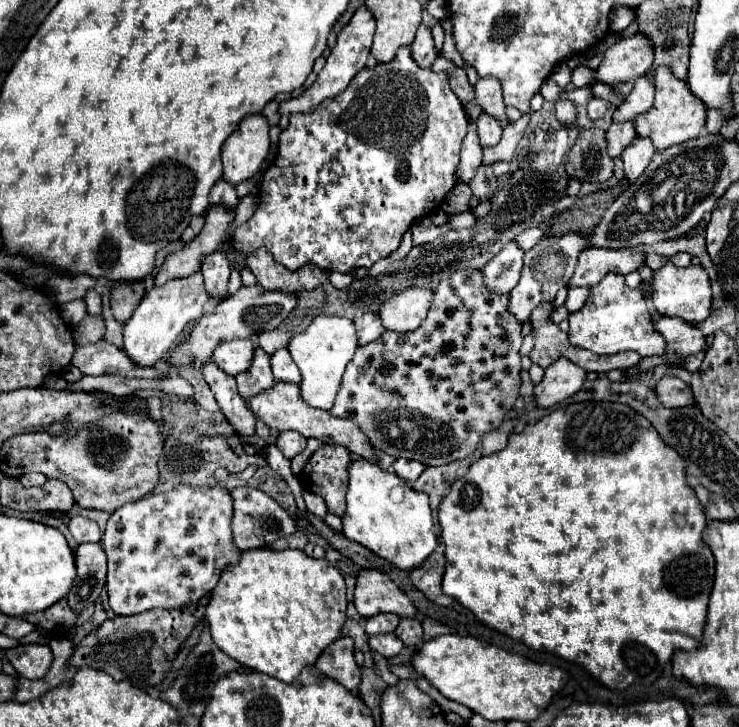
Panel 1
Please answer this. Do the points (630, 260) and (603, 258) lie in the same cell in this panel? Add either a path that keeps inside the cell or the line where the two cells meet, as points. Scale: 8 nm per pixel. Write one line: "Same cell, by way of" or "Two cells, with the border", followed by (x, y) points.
Same cell, by way of (617, 259)

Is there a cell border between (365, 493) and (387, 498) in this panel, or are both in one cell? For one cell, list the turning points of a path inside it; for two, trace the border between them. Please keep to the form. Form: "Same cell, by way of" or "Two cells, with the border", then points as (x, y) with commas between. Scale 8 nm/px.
Same cell, by way of (377, 498)

